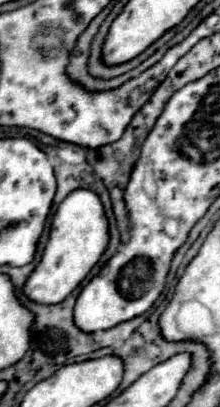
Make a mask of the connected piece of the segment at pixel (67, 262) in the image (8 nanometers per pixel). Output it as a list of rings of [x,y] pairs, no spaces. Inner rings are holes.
[[[73,190],[73,194],[69,194],[65,202],[61,202],[61,206],[53,216],[53,226],[43,258],[29,276],[29,280],[25,282],[23,292],[33,302],[41,304],[63,302],[99,262],[107,244],[109,244],[109,220],[105,216],[105,208],[101,206],[101,198],[97,198],[93,190]]]

